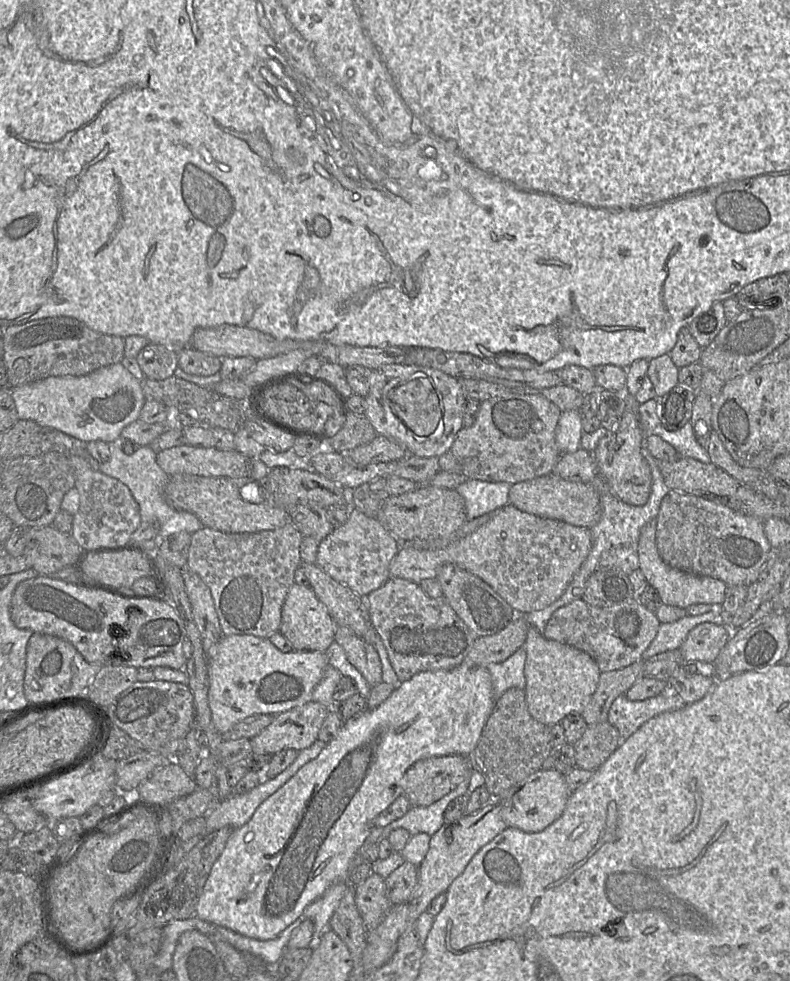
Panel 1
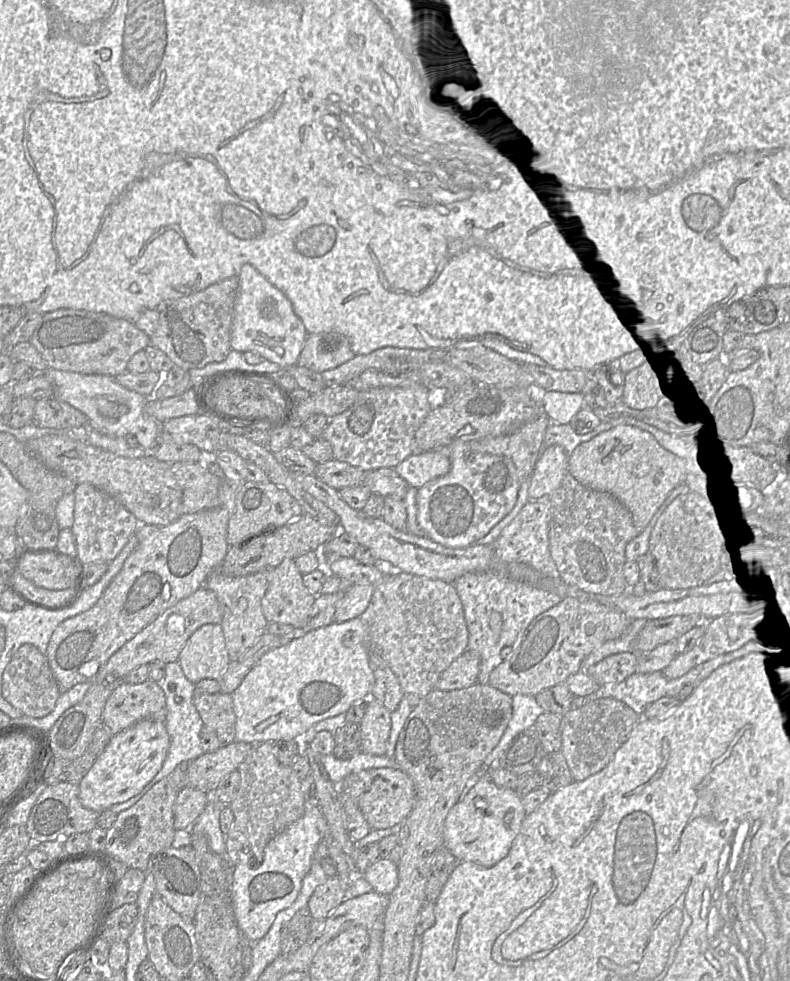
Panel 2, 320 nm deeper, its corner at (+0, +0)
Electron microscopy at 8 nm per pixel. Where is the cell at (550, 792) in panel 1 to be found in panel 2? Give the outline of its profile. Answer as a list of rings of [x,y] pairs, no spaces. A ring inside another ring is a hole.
[[[480,773],[480,778],[463,800],[450,809],[444,822],[443,845],[459,862],[474,862],[491,867],[510,851],[518,835],[526,812],[515,790],[498,787],[489,773]]]

